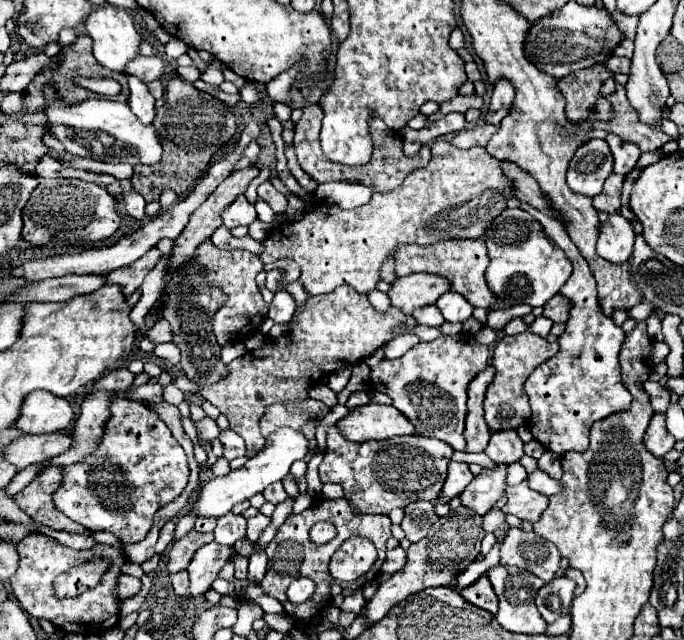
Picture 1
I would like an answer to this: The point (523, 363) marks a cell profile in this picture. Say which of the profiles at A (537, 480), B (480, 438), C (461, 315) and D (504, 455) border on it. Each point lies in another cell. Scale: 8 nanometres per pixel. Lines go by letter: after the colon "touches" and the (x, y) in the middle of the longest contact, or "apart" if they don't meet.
A: apart
B: touches (484, 398)
C: apart
D: touches (503, 429)

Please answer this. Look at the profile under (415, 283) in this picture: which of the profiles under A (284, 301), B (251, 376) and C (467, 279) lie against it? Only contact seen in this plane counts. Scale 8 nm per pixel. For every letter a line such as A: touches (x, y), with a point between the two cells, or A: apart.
A: apart
B: touches (401, 310)
C: touches (430, 273)

